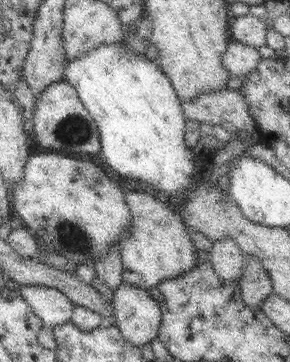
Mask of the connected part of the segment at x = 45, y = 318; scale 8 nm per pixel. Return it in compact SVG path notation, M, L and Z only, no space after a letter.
M18 284L17 291L48 327L71 321L75 303L55 287Z

